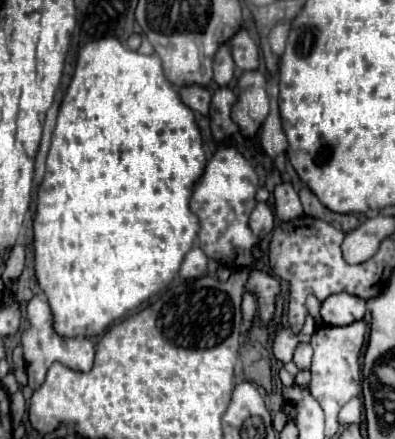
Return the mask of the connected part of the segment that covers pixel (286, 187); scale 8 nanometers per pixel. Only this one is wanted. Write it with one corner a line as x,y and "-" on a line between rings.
282,183
274,189
274,213
278,221
292,221
304,215
298,193
290,183

